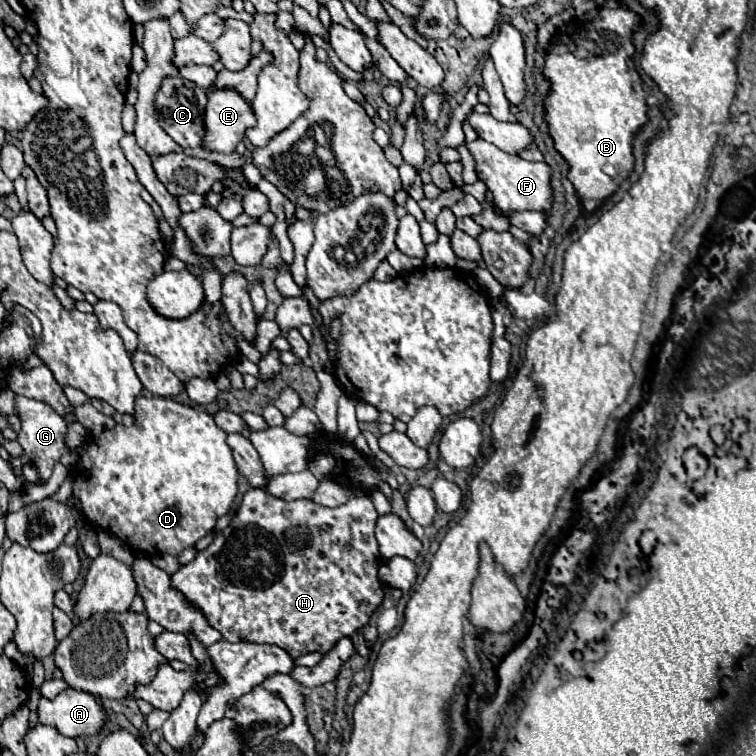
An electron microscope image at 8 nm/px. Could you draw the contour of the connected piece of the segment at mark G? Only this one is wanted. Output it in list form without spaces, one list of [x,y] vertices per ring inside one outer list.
[[[16,396],[16,408],[18,408],[18,416],[22,420],[22,430],[18,432],[18,442],[24,448],[24,454],[20,458],[12,458],[12,470],[22,476],[20,468],[26,462],[32,462],[42,480],[48,480],[52,474],[52,468],[56,462],[60,462],[60,456],[70,452],[70,448],[66,446],[66,432],[68,432],[68,420],[64,416],[60,416],[58,412],[52,410],[50,404],[46,402],[38,402],[32,398],[24,398],[24,396]]]

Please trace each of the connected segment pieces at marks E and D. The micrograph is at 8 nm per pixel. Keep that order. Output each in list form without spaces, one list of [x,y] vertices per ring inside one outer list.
[[[216,88],[208,94],[206,126],[208,150],[232,154],[244,132],[256,124],[252,104],[234,88]]]
[[[140,396],[130,428],[116,424],[114,430],[86,438],[86,454],[74,470],[74,496],[80,500],[82,512],[90,522],[112,532],[134,554],[178,556],[216,526],[216,520],[230,510],[238,494],[238,466],[226,436],[208,412],[194,410],[170,398]]]

